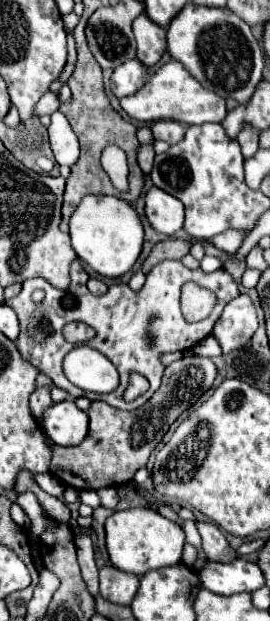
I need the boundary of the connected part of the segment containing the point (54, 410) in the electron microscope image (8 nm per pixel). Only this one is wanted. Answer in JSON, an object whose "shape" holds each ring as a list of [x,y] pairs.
{"shape":[[[65,399],[61,403],[53,403],[43,413],[43,429],[53,443],[71,447],[85,439],[89,419],[87,413],[75,405],[75,401]]]}

